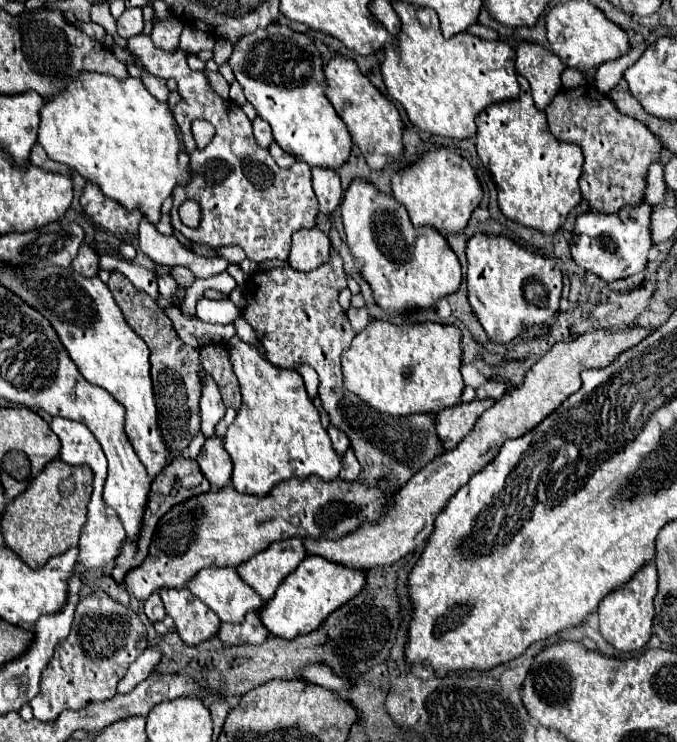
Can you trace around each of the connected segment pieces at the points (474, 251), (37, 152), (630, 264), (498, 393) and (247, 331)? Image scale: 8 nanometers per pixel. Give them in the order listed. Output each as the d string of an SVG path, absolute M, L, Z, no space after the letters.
M475 233L467 241L467 299L495 343L507 343L525 329L547 323L559 311L561 269L557 261L531 253L505 235Z
M39 143L33 145L31 149L31 155L29 155L29 161L35 163L37 167L41 169L47 169L47 171L59 171L59 173L65 173L65 175L71 175L71 171L65 167L65 165L57 165L53 159L47 157L47 153L43 151L43 147Z
M639 203L639 207L623 207L617 213L579 215L569 241L573 261L579 267L599 275L607 283L641 273L647 265L647 251L653 245L649 215L651 215L651 205L647 203Z
M489 379L489 381L485 381L485 383L477 389L477 399L487 399L487 397L491 397L491 399L499 401L499 399L503 397L503 393L505 393L505 385L503 385L501 381Z
M238 317L232 322L237 330L239 337L251 346L256 346L258 339L253 328L247 323L243 317Z

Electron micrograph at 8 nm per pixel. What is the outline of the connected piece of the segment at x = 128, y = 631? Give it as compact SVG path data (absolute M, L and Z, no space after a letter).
M93 589L87 597L83 597L77 603L71 635L67 639L63 639L63 643L59 643L59 647L55 647L55 655L53 655L51 663L47 663L47 669L41 675L39 693L29 703L33 709L33 717L39 721L55 721L59 717L59 713L65 709L77 711L77 709L85 707L89 701L111 699L117 693L115 687L127 673L127 667L145 651L145 647L147 647L145 625L141 623L139 615L131 607L125 607L125 605L117 603L115 599L111 599L105 591Z

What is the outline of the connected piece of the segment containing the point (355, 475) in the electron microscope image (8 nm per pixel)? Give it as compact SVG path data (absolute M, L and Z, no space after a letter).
M349 449L349 451L345 453L345 457L343 457L343 469L341 469L339 477L341 477L341 479L347 479L347 481L355 481L355 479L359 479L361 469L363 469L363 467L359 465L353 449Z

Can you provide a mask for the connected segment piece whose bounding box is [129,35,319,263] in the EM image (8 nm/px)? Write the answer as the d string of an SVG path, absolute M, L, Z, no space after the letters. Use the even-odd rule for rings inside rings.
M137 35L137 37L129 39L129 47L135 51L135 55L139 55L139 59L143 61L143 65L147 67L147 71L151 75L173 77L177 81L177 91L181 95L181 101L175 105L173 115L175 115L175 121L181 127L183 145L185 145L185 151L189 155L191 183L187 183L183 187L175 187L173 209L171 209L173 227L179 233L183 233L189 241L203 243L203 245L209 245L213 249L219 249L219 247L225 247L225 245L239 245L247 253L247 259L255 261L255 263L261 263L261 261L267 261L267 259L287 261L289 247L291 247L291 233L299 231L303 227L313 229L315 227L315 217L317 217L317 211L319 211L317 209L317 197L315 197L313 187L311 187L311 169L309 169L309 165L303 163L303 161L297 161L293 167L281 169L275 163L275 159L271 157L271 153L255 143L251 121L247 119L243 109L239 105L235 105L233 101L225 101L223 97L219 97L209 87L209 79L203 71L189 69L185 51L181 51L181 49L163 51L163 49L155 47L153 41L147 35ZM193 119L205 119L215 127L215 135L213 135L211 143L207 143L205 149L197 149L197 145L195 145L195 139L191 135L191 121ZM185 199L195 199L195 201L201 203L203 219L201 219L201 227L195 229L195 231L191 227L185 227L179 219L179 213L177 213L179 205Z

